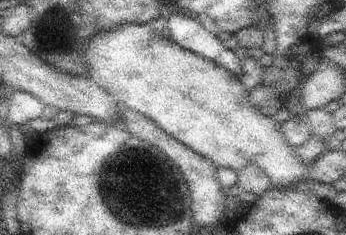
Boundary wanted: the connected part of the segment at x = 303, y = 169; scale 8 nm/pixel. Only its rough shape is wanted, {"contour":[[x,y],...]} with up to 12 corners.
{"contour":[[148,24],[90,41],[89,77],[217,168],[312,184],[227,67]]}

